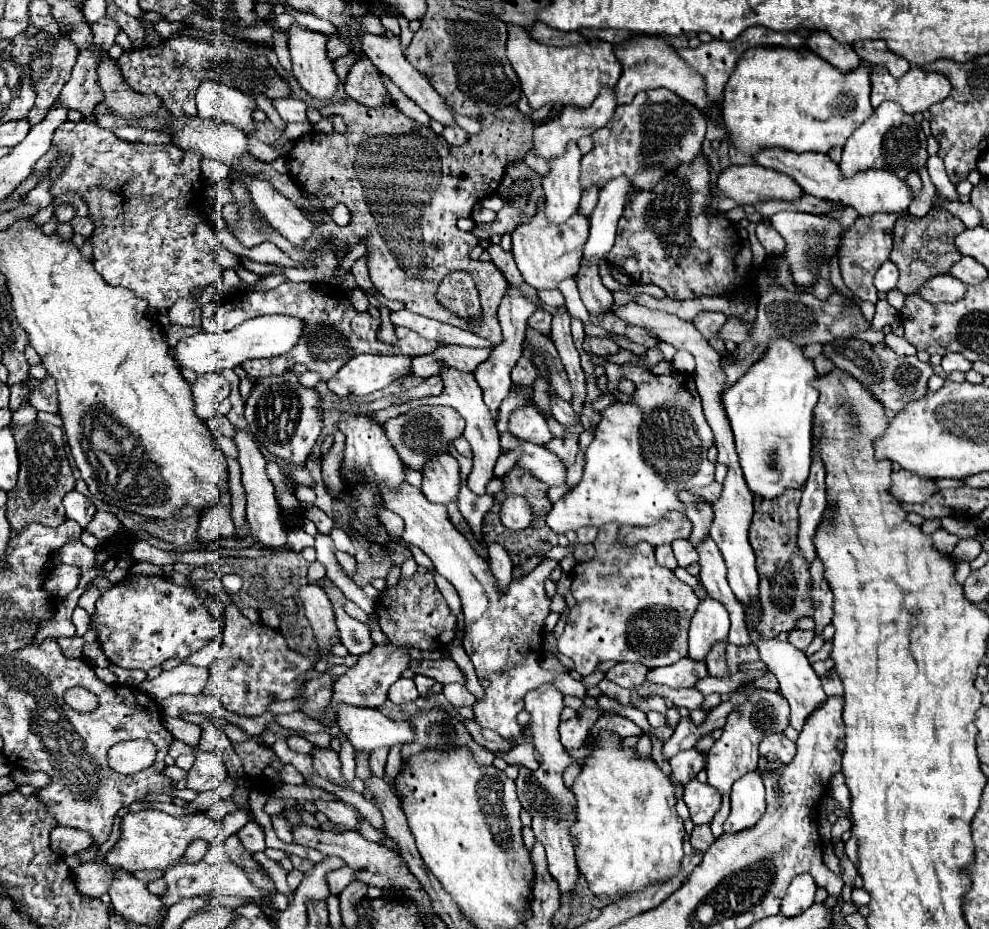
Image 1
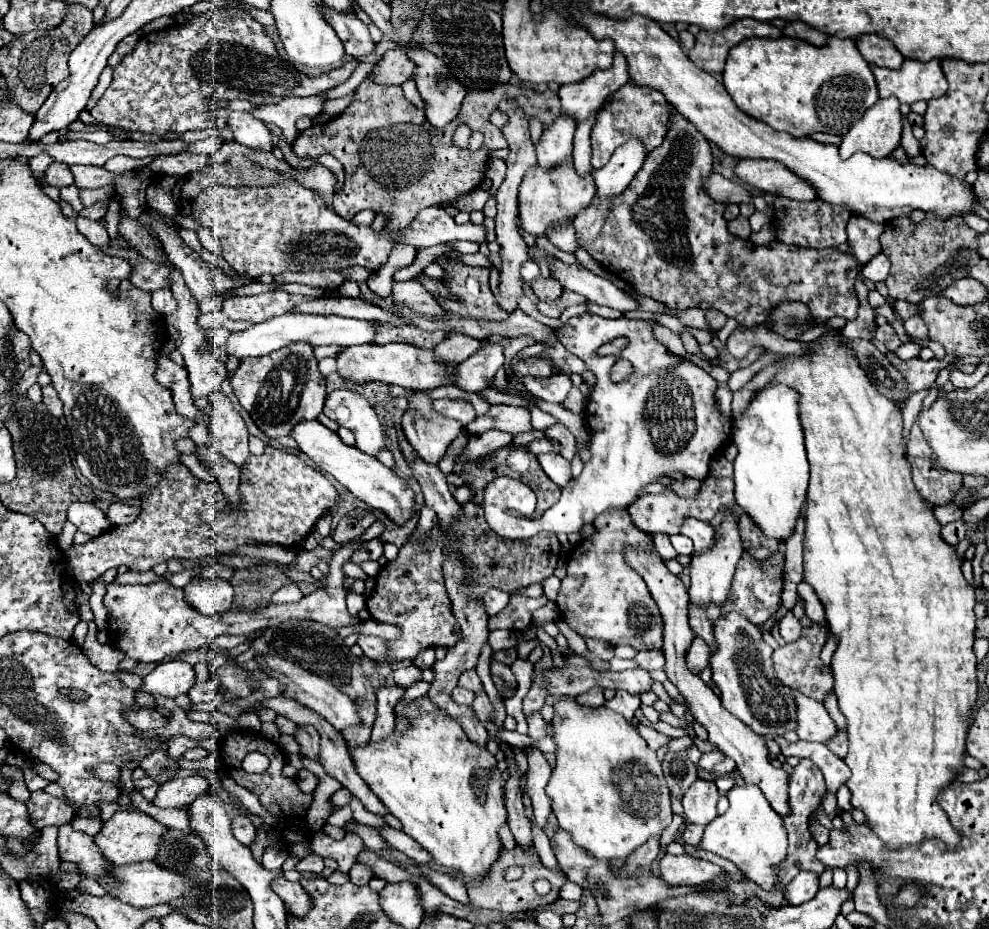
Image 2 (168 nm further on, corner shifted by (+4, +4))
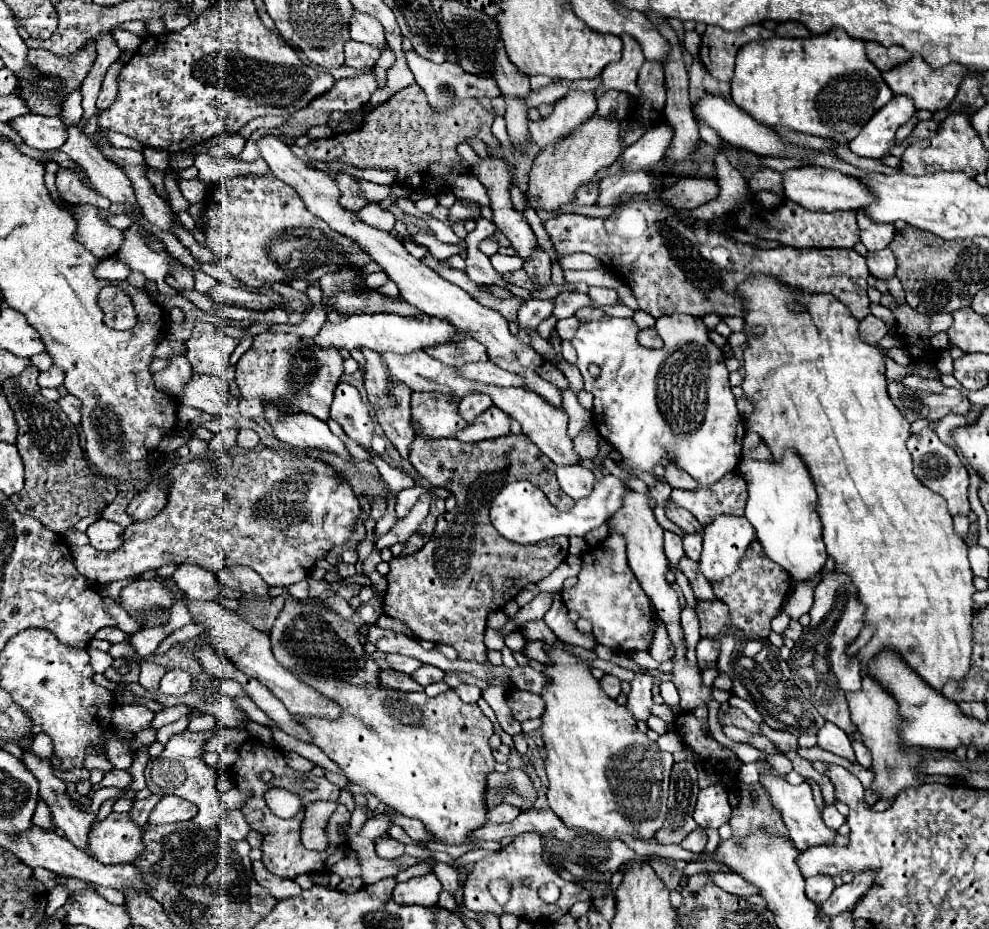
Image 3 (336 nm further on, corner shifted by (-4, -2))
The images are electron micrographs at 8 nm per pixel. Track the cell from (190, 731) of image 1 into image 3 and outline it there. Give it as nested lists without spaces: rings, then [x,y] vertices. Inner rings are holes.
[[[118,705],[116,711],[112,711],[112,723],[118,729],[130,731],[130,733],[140,733],[142,729],[148,729],[152,725],[152,719],[154,719],[154,713],[144,705],[138,705],[138,707]]]

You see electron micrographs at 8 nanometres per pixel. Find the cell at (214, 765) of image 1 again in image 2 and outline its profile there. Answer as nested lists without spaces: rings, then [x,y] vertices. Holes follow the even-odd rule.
[[[194,775],[190,779],[174,779],[166,785],[160,785],[152,803],[156,807],[162,807],[162,809],[188,807],[206,789],[208,789],[208,781],[200,775]]]

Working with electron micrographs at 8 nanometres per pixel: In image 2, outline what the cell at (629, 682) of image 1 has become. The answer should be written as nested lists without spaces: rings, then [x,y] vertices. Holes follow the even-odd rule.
[[[660,649],[638,651],[638,655],[634,659],[638,661],[640,669],[644,669],[644,671],[654,671],[654,669],[662,669],[664,667],[664,653]]]

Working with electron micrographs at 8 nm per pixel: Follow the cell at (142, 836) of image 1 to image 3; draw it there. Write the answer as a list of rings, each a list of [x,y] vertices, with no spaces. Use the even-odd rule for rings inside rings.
[[[110,813],[104,821],[92,825],[88,851],[106,865],[134,863],[144,851],[144,831],[132,821],[130,813]]]

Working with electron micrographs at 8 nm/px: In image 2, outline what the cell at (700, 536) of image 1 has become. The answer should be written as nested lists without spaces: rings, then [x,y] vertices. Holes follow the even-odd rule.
[[[684,477],[682,481],[672,481],[670,489],[680,497],[694,497],[696,491],[700,491],[700,485],[702,485],[702,481],[692,479],[692,477]]]

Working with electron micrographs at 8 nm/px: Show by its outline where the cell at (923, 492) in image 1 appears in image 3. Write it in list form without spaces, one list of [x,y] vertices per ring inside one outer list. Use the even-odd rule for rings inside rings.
[[[926,427],[920,433],[910,435],[908,451],[912,453],[914,475],[920,479],[920,483],[924,483],[928,489],[936,491],[938,495],[942,495],[946,499],[946,505],[948,505],[948,511],[952,517],[968,515],[970,513],[970,503],[968,503],[970,477],[968,477],[968,469],[960,461],[958,453],[952,447],[944,445],[932,427]]]

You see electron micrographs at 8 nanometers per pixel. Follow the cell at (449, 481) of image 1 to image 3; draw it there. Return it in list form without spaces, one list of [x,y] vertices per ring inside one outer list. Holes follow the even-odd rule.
[[[412,393],[412,423],[424,439],[454,437],[466,427],[458,415],[460,397],[442,393]]]

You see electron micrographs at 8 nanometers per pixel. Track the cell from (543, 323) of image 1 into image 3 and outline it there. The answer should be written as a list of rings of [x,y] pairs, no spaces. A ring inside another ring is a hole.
[[[594,287],[590,291],[590,297],[592,297],[592,301],[596,305],[614,305],[616,299],[618,299],[616,291],[612,291],[612,289],[600,289],[600,287]]]

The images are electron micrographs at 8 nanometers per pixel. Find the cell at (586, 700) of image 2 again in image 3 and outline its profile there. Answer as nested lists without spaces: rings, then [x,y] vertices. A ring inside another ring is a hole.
[[[606,675],[606,677],[602,677],[600,685],[602,685],[602,691],[604,691],[610,699],[616,699],[616,697],[620,695],[620,679],[618,679],[618,677]]]

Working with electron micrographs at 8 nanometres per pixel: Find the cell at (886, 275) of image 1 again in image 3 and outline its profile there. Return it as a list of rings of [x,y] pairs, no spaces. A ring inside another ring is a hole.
[[[882,249],[882,251],[874,251],[874,253],[868,253],[866,257],[868,261],[868,269],[870,273],[876,277],[876,279],[890,279],[896,271],[896,259],[892,255],[890,249]]]

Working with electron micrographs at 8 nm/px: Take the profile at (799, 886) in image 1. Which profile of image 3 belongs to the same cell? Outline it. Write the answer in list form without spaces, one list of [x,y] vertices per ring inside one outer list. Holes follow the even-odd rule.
[[[816,875],[806,879],[806,897],[814,903],[822,903],[824,899],[830,897],[832,891],[834,891],[834,883],[832,877],[828,875]]]

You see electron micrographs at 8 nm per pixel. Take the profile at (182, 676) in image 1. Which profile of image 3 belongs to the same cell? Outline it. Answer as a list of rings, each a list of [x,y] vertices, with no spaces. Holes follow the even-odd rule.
[[[172,669],[160,679],[160,693],[164,695],[184,695],[190,689],[192,689],[192,677],[182,669]]]

